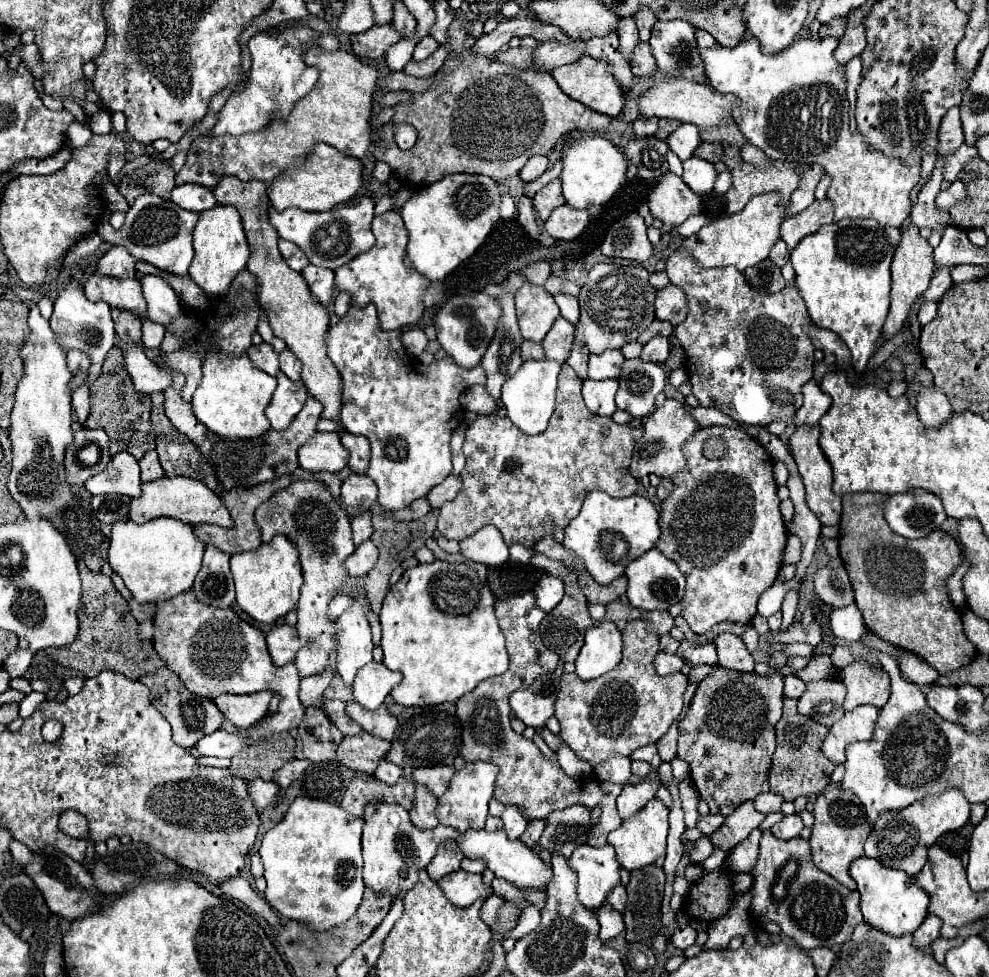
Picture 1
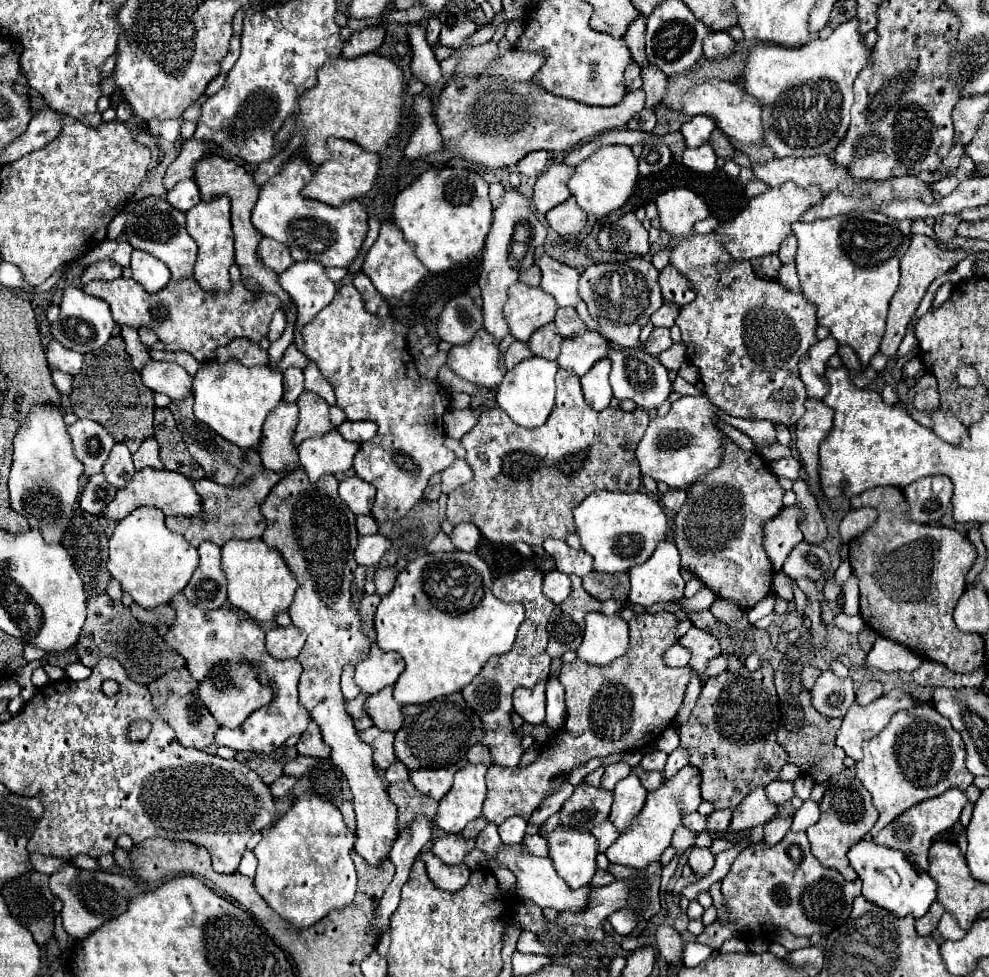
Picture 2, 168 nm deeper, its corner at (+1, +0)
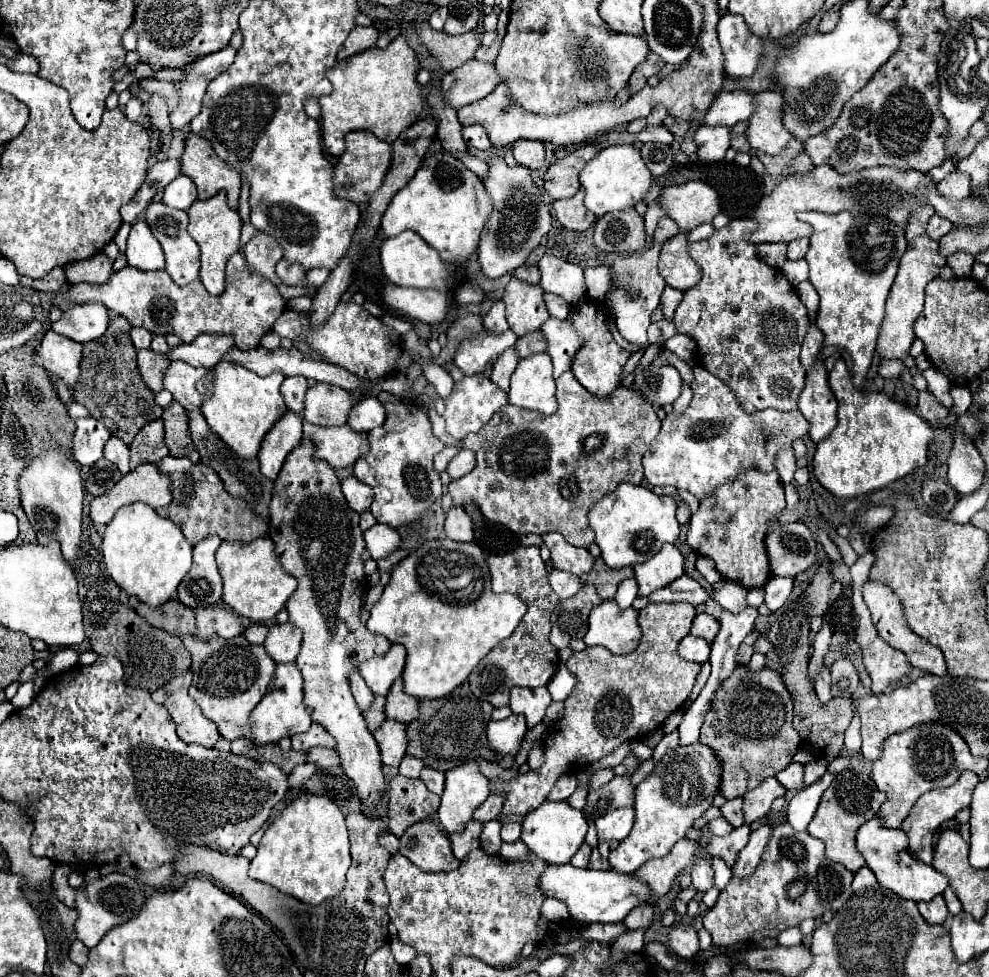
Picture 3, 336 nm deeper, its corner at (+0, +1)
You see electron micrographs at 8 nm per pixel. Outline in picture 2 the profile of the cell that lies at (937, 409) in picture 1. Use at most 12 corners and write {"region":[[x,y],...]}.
{"region":[[949,410],[931,412],[933,432],[959,444],[967,428]]}

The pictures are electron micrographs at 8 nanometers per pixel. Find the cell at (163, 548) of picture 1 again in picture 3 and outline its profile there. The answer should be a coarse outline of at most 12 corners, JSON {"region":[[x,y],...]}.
{"region":[[144,503],[104,533],[114,583],[150,607],[192,567],[182,531]]}

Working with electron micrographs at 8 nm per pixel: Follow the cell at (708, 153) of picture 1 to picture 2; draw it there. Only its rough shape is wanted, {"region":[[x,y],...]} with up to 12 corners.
{"region":[[721,130],[709,142],[719,158],[735,158],[737,150]]}

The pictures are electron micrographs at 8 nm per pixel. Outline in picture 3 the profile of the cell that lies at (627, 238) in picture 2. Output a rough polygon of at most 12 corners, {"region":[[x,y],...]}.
{"region":[[634,207],[596,221],[602,251],[638,253],[646,245],[644,219]]}

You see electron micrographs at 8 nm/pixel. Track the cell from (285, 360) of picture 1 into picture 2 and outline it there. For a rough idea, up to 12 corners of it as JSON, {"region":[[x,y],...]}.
{"region":[[301,368],[283,372],[283,400],[297,402],[303,388]]}

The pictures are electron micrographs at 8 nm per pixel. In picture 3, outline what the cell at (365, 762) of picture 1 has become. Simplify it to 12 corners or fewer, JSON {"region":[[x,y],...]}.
{"region":[[384,721],[372,733],[384,765],[406,753],[406,725]]}

